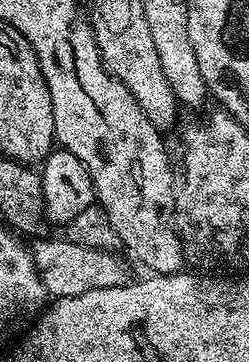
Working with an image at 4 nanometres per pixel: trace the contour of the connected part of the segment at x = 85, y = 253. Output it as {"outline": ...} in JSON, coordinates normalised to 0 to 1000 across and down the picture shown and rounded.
{"outline":[[[273,657],[197,660],[137,660],[124,674],[124,693],[141,735],[157,746],[157,768],[201,820],[241,823],[301,812],[349,812],[349,801],[398,801],[402,796],[490,796],[494,787],[522,782],[522,721],[498,704],[486,710],[486,702],[470,696],[317,680]]]}

